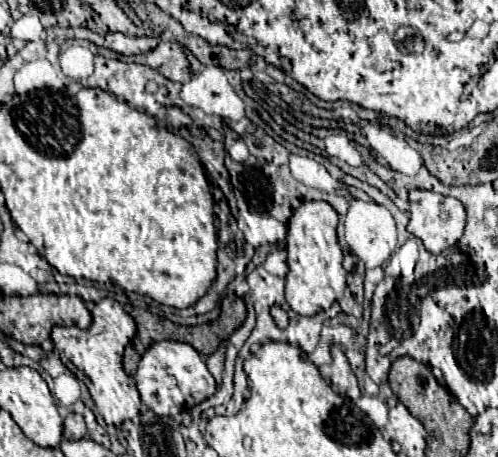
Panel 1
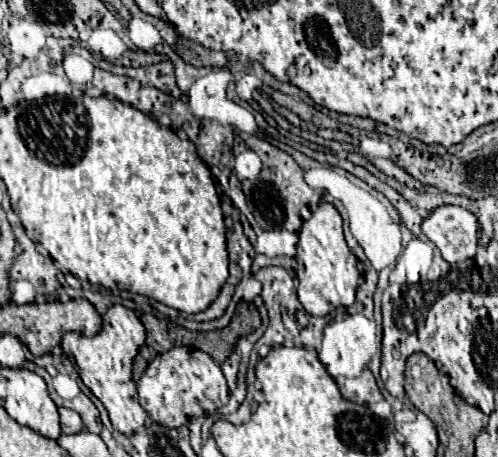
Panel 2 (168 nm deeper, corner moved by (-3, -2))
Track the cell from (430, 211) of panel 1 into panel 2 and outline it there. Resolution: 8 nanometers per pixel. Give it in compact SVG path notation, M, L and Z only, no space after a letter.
M444 204L430 212L422 222L422 232L436 244L446 262L460 262L476 254L478 220L460 206Z

